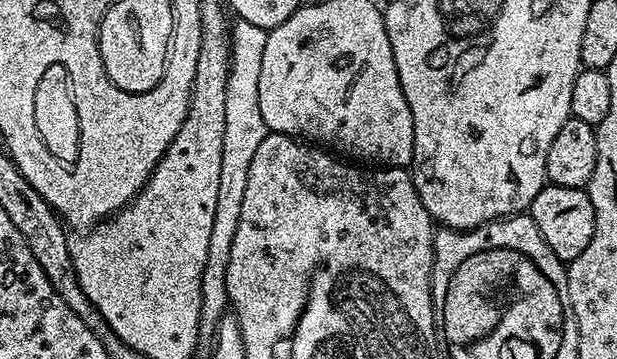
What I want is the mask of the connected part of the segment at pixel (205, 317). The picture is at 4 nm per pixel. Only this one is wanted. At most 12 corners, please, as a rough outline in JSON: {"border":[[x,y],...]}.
{"border":[[231,27],[224,151],[200,332],[228,312],[228,258],[248,166],[268,135],[259,102],[267,29]]}

